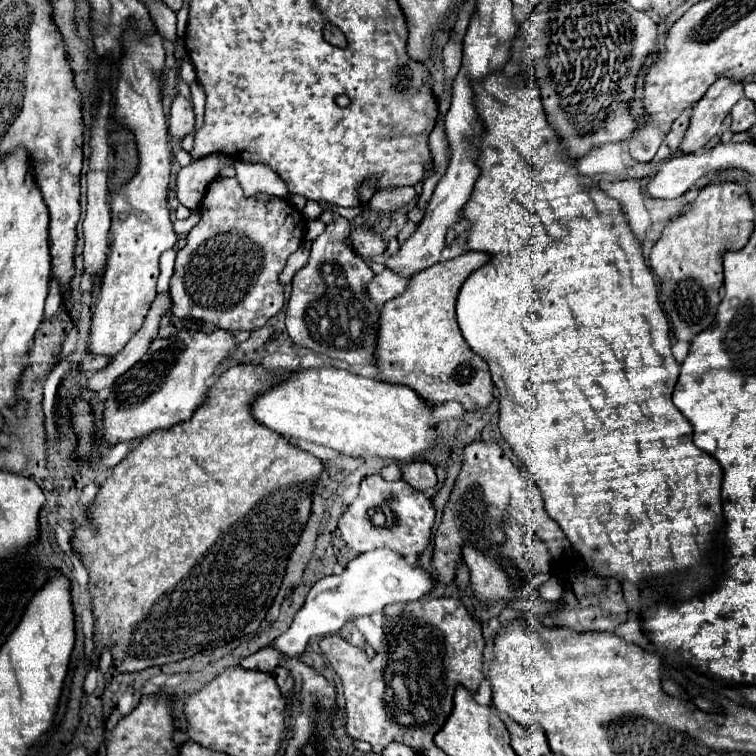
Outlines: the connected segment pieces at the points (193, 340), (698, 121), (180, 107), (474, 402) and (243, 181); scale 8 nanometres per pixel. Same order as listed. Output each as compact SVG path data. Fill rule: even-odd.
M222 328L212 334L178 332L178 336L168 340L154 340L142 360L112 384L102 416L102 440L110 446L132 440L136 442L156 430L168 430L174 424L188 420L198 404L206 400L212 374L234 346L234 334Z
M726 78L716 80L692 108L692 118L678 150L682 154L694 154L702 150L706 142L720 132L724 118L740 98L744 98L742 84Z
M176 96L172 102L172 110L170 110L170 118L168 118L168 126L170 126L170 134L174 138L186 138L190 134L194 134L194 108L192 102L184 96Z
M464 252L448 262L438 262L416 272L406 290L382 306L374 350L380 380L412 388L432 408L456 400L464 410L480 410L492 402L490 370L480 356L470 352L454 312L460 286L486 262L488 254L484 252Z
M236 162L234 164L236 178L244 188L246 196L254 196L258 192L266 192L278 198L288 196L288 188L278 174L266 164L250 164L250 162Z

